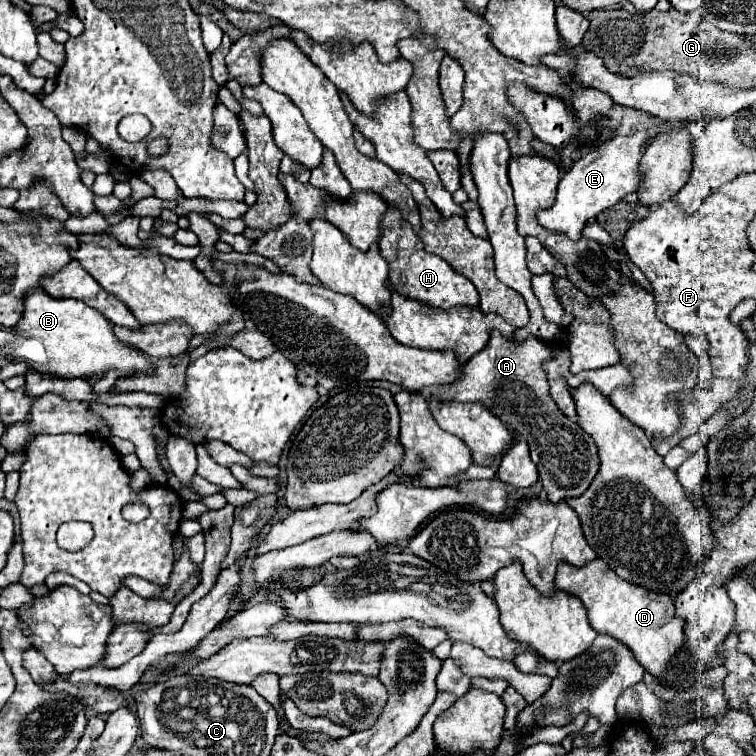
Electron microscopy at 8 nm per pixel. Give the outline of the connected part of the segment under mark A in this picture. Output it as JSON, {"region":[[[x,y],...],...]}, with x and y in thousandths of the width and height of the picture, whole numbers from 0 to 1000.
{"region":[[[652,438],[647,454],[636,467],[610,488],[607,504],[586,512],[570,525],[581,530],[631,530],[639,533],[655,552],[676,562],[687,578],[692,578],[702,594],[702,607],[713,620],[713,631],[724,660],[739,665],[753,657],[766,657],[776,649],[784,631],[792,623],[792,604],[784,581],[755,554],[750,554],[726,525],[724,493],[716,480],[729,472],[729,462],[708,446],[694,451],[668,451],[663,440]]]}

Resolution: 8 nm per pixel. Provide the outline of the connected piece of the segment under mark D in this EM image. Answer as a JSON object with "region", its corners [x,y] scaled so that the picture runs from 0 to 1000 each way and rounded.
{"region":[[[792,737],[769,750],[742,745],[737,750],[734,776],[766,790],[776,806],[779,827],[790,837],[808,840],[827,851],[853,888],[869,898],[882,888],[890,864],[903,853],[906,821],[893,816],[890,792],[885,787],[858,784],[858,779],[848,779],[845,774],[816,763],[816,758],[811,758],[811,753]]]}

